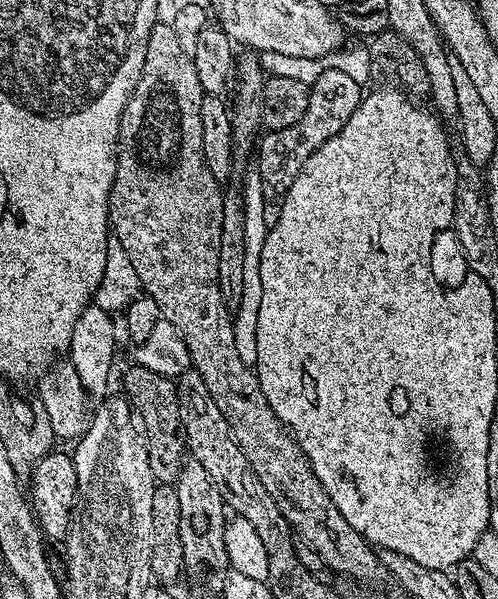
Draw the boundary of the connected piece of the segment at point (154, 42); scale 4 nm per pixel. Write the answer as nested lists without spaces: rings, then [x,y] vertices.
[[[156,22],[146,45],[146,61],[142,65],[138,85],[134,85],[126,101],[126,109],[122,109],[120,114],[116,172],[108,198],[108,226],[111,234],[126,249],[138,273],[143,294],[158,301],[163,319],[170,321],[174,331],[179,332],[179,337],[186,341],[192,358],[191,370],[196,371],[206,384],[206,389],[210,389],[210,397],[214,397],[218,409],[222,409],[222,417],[226,417],[232,436],[238,441],[242,453],[246,453],[246,461],[250,461],[250,469],[258,473],[258,481],[262,481],[266,493],[274,497],[278,509],[282,509],[282,517],[286,517],[299,542],[314,549],[314,553],[326,561],[329,572],[338,571],[348,579],[372,583],[379,575],[385,574],[379,554],[358,533],[358,529],[354,529],[350,521],[342,517],[338,505],[334,505],[330,493],[326,493],[310,461],[296,444],[296,438],[282,425],[282,421],[278,421],[274,409],[270,409],[270,401],[266,401],[266,393],[262,393],[255,370],[234,346],[232,315],[222,301],[222,289],[218,289],[218,249],[222,245],[224,191],[222,183],[214,179],[203,157],[200,110],[204,96],[198,81],[198,69],[194,69],[192,57],[178,42],[178,33],[174,33],[171,25]]]

